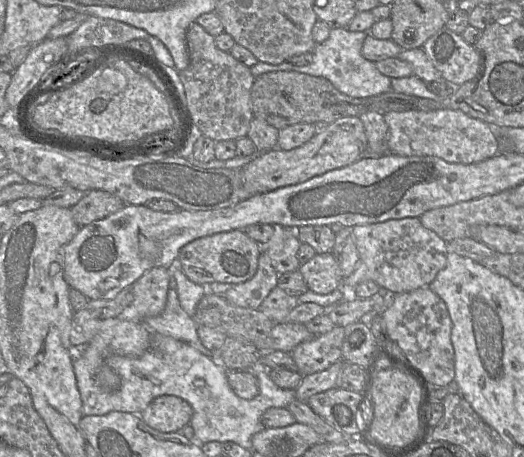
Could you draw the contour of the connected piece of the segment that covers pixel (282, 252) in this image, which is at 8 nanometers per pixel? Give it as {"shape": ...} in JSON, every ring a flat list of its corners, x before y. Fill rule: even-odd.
{"shape":[[274,225,276,233,274,241,263,248,264,253,269,257,271,265,278,274,298,270,301,265,297,253,301,242,295,230,289,230,281,225]]}

